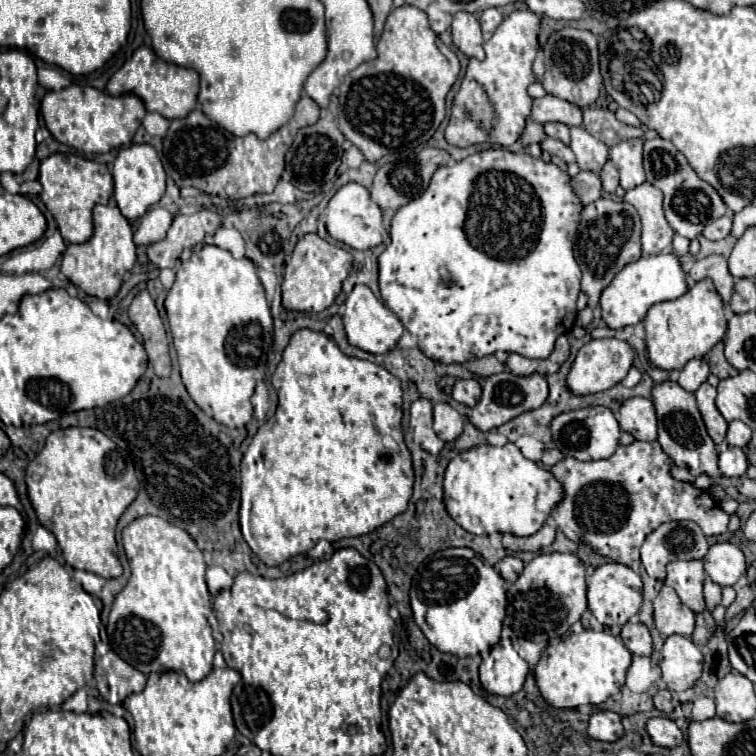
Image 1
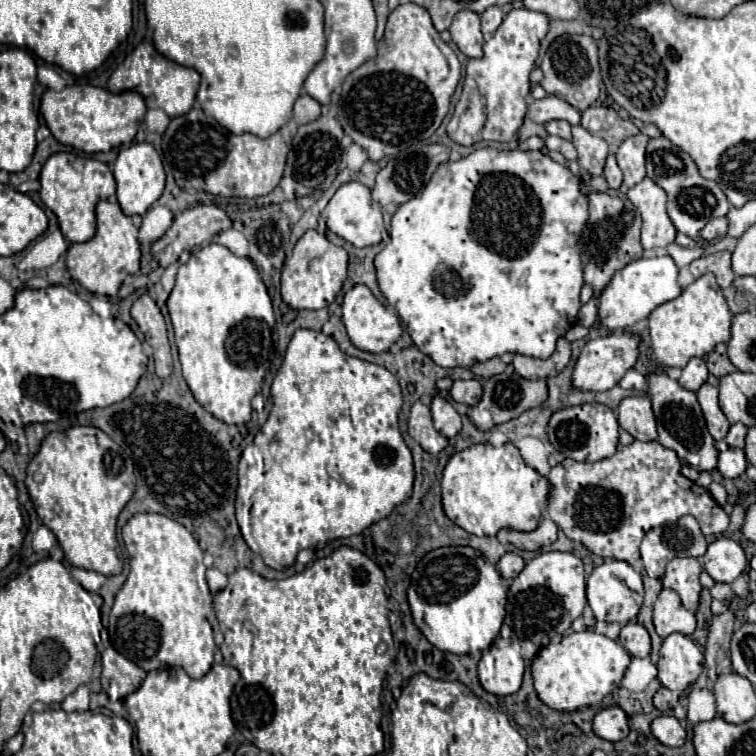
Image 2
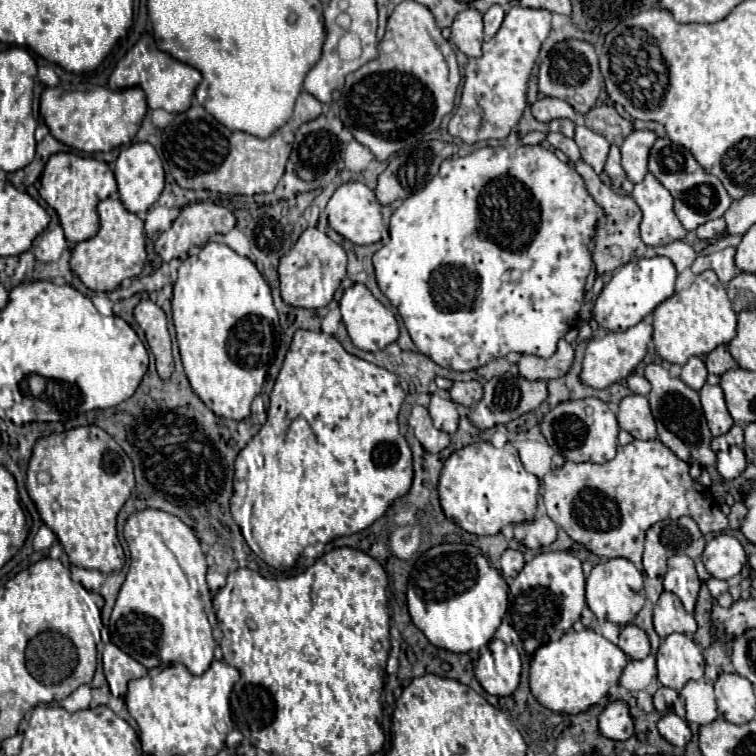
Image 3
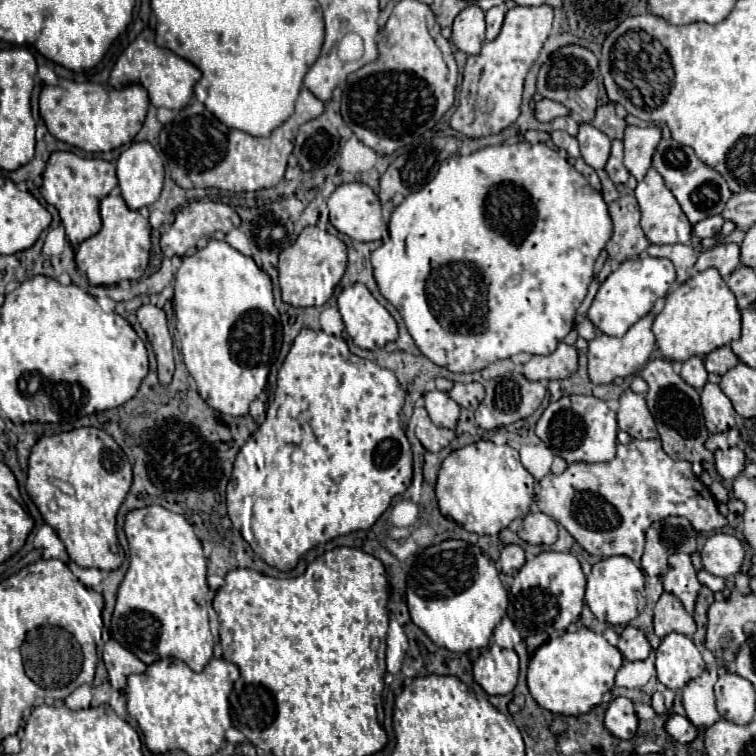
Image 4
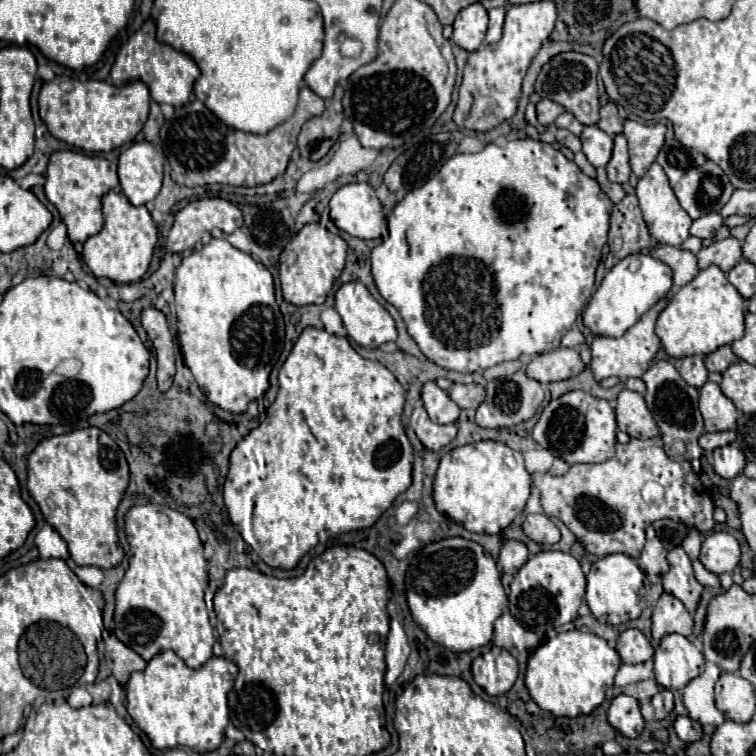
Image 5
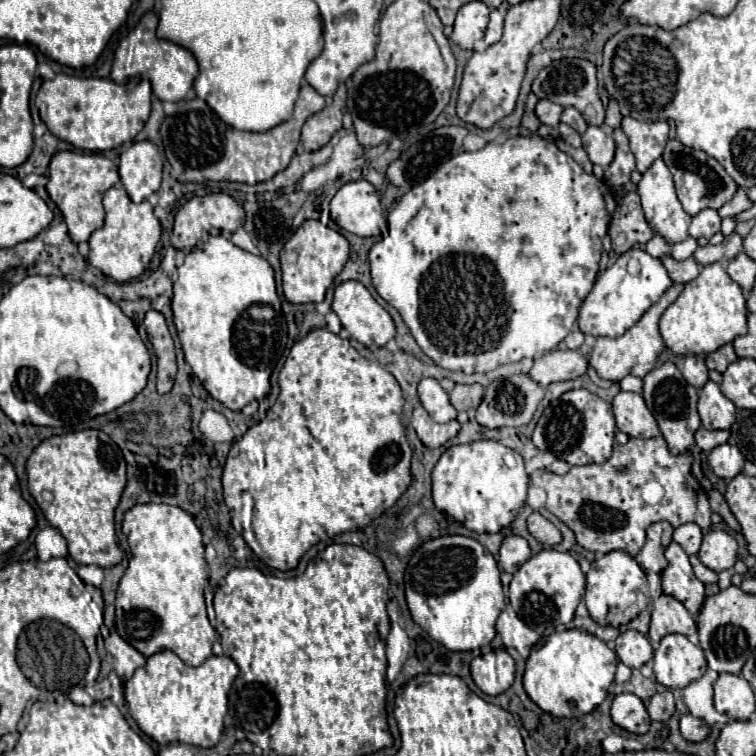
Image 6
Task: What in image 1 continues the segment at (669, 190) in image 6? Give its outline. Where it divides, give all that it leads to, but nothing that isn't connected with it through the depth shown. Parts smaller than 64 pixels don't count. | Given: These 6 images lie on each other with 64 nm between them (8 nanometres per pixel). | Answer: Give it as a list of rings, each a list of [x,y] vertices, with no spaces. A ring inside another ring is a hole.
[[[650,182],[626,192],[624,200],[632,204],[642,218],[642,250],[646,254],[660,254],[670,250],[674,230],[662,212],[662,192]]]

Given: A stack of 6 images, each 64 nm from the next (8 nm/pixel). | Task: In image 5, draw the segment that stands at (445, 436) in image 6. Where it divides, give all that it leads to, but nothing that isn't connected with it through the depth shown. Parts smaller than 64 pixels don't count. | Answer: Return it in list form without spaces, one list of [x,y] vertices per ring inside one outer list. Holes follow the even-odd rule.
[[[416,406],[410,418],[410,426],[414,428],[416,436],[420,438],[420,442],[428,448],[428,450],[440,450],[442,446],[446,446],[450,440],[454,440],[458,428],[456,424],[434,424],[426,410],[422,406]]]

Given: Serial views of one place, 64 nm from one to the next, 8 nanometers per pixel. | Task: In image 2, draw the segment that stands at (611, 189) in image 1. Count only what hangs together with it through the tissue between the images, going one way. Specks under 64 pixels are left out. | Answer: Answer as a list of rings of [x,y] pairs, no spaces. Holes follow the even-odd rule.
[[[610,154],[608,160],[606,160],[604,176],[606,176],[610,188],[614,188],[614,190],[620,188],[620,184],[622,184],[622,170],[618,168],[618,162],[616,162],[616,156],[614,156],[614,154]]]

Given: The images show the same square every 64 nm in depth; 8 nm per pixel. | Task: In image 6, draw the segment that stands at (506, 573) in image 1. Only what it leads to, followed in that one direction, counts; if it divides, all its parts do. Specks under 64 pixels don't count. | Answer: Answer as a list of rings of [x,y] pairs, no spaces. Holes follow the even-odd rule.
[[[510,534],[500,546],[500,566],[504,572],[514,574],[530,558],[530,546],[522,536]]]

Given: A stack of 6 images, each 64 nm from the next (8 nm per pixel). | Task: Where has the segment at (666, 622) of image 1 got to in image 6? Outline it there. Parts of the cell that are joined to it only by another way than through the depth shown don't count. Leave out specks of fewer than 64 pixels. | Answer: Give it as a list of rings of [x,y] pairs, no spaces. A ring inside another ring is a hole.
[[[662,594],[658,600],[654,600],[648,636],[656,644],[666,634],[674,634],[674,632],[684,636],[696,634],[696,620],[676,598]]]

